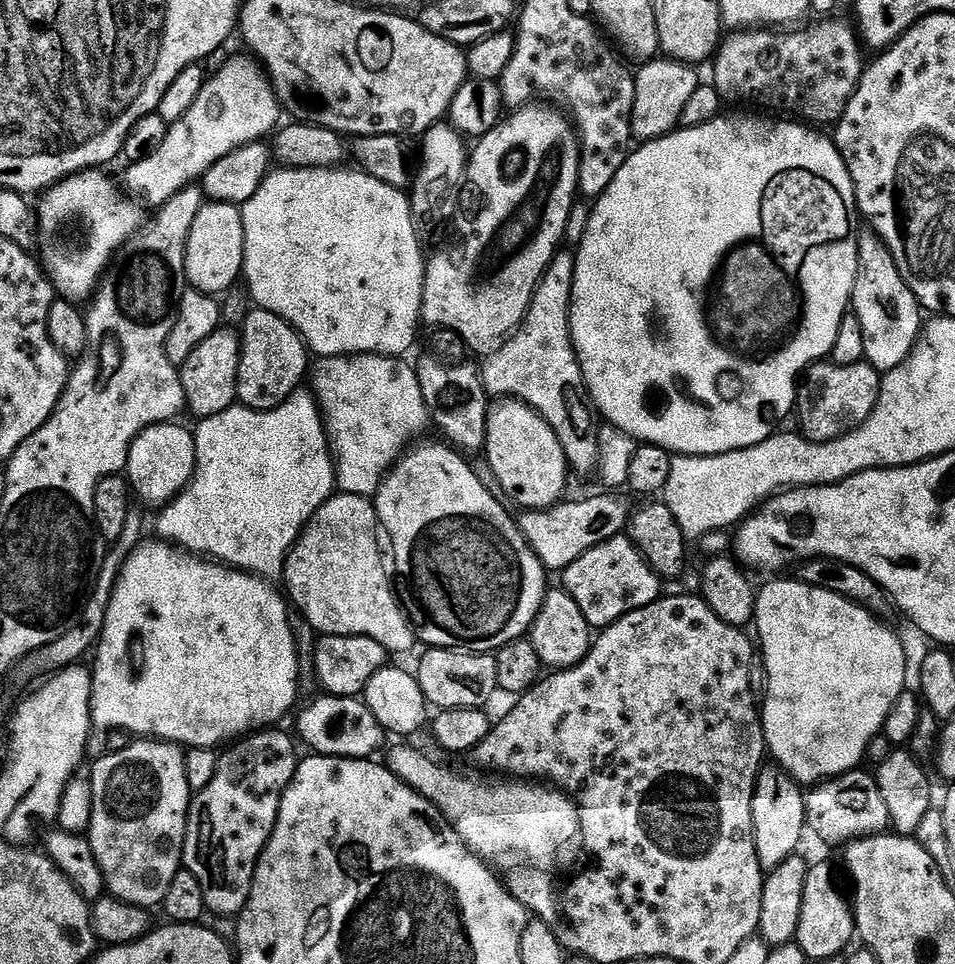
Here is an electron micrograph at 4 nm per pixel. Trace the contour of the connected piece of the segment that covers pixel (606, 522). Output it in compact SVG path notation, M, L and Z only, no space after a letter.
M588 496L585 500L572 500L553 504L550 508L524 510L519 513L518 523L525 542L532 553L540 559L545 569L563 570L570 567L578 557L594 546L625 531L630 515L620 500L612 496Z

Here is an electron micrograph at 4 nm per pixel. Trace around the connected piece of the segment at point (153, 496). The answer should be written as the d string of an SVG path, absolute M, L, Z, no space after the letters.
M180 422L151 424L143 428L133 440L128 451L126 479L131 491L144 500L162 506L176 499L185 486L192 481L196 469L196 438Z

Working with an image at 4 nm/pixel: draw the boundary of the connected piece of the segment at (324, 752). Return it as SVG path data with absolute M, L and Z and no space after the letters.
M320 694L313 704L308 704L296 720L300 736L309 744L313 753L321 756L346 756L349 760L375 757L384 744L384 727L374 718L363 699L354 696Z

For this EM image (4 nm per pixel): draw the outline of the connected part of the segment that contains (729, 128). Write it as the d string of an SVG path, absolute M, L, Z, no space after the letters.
M721 114L721 115L719 115L719 116L717 116L717 117L716 117L716 119L714 119L714 120L711 120L711 122L710 122L710 123L708 123L708 124L703 124L703 125L702 125L702 126L698 126L698 127L697 127L697 128L685 128L685 129L683 129L683 130L677 130L677 131L675 131L675 132L673 132L673 133L671 133L671 134L669 134L669 135L667 135L667 136L659 136L659 137L658 137L658 139L656 139L656 140L650 140L650 141L647 141L647 143L645 143L645 144L644 144L644 145L643 145L643 146L640 146L640 149L638 149L638 150L637 150L637 152L636 152L636 149L635 149L635 151L633 151L633 152L632 152L632 153L631 153L631 155L629 155L629 158L628 158L628 161L626 161L626 162L625 162L625 164L624 164L624 165L622 165L622 167L621 167L621 168L620 168L620 169L619 169L619 170L618 170L618 174L617 174L617 175L616 175L616 177L615 177L615 178L613 178L613 180L612 180L612 181L611 181L611 182L610 182L610 186L609 186L609 187L608 187L608 189L606 189L606 191L604 191L604 192L603 192L603 193L602 193L602 194L601 194L601 195L600 195L600 196L599 196L599 198L598 198L598 199L597 199L597 200L596 200L596 201L595 201L595 204L596 204L596 209L594 209L594 210L593 210L593 212L592 212L592 217L590 217L590 218L589 218L589 220L588 220L588 225L586 225L586 226L585 226L585 228L584 228L584 237L582 237L582 238L581 238L581 240L580 240L580 249L578 249L578 250L577 250L577 249L575 249L575 252L574 252L574 255L575 255L575 258L576 258L576 273L575 273L575 274L574 274L574 282L573 282L573 283L572 283L572 311L571 311L571 313L570 313L570 315L571 315L571 317L572 317L572 347L573 347L573 348L575 348L575 349L576 349L576 358L577 358L577 360L579 360L579 362L580 362L580 369L581 369L581 370L582 370L582 374L583 374L583 375L584 375L584 385L585 385L585 386L586 386L586 387L588 387L588 394L589 394L589 397L590 397L590 399L591 399L591 401L592 401L592 403L593 403L593 405L594 405L594 407L595 407L595 409L596 409L596 411L597 411L597 413L599 413L599 415L600 415L600 416L601 416L601 417L603 417L603 419L604 419L604 416L605 416L605 418L606 418L606 419L608 419L608 420L605 420L605 421L607 421L607 423L608 423L608 424L609 424L609 425L611 425L611 427L613 427L613 428L615 428L615 429L617 429L617 430L619 430L619 431L620 431L620 432L621 432L621 433L623 433L623 435L624 435L624 436L625 436L625 437L628 437L628 438L631 438L631 439L632 439L632 440L633 440L633 441L636 441L636 442L643 442L643 443L644 443L644 444L645 444L645 445L656 445L656 446L658 446L658 447L662 447L662 448L665 448L665 449L667 449L667 450L668 450L668 452L670 452L670 453L672 453L672 454L679 454L679 455L681 455L681 456L720 456L720 455L721 455L721 454L722 454L722 453L724 453L724 452L733 452L733 451L734 451L734 450L738 450L738 449L739 449L739 448L749 448L749 447L750 447L750 446L754 446L754 445L755 445L755 444L757 444L757 443L758 443L758 442L762 442L762 441L763 441L763 440L765 440L765 439L766 439L766 437L767 437L767 436L770 436L770 435L773 435L773 433L775 433L775 432L776 432L776 431L777 431L777 428L776 428L776 423L778 423L778 422L779 422L779 420L784 420L784 419L786 419L786 418L787 418L787 416L788 416L788 411L790 411L790 410L791 410L791 408L792 408L792 411L793 411L793 409L795 409L795 408L796 408L796 407L797 407L797 404L798 404L798 384L797 384L797 388L796 388L796 379L798 379L798 378L799 378L799 376L800 376L800 379L801 379L801 377L803 377L803 376L804 376L804 375L805 375L805 373L807 373L807 371L808 371L808 369L809 369L809 367L810 367L810 366L811 366L811 365L813 365L813 364L815 364L815 363L817 363L817 362L820 362L820 361L823 361L823 360L824 360L824 359L825 359L825 358L828 358L828 357L831 357L831 354L832 354L832 347L833 347L833 346L834 346L834 338L838 338L838 326L842 326L842 318L843 318L843 317L844 317L844 313L845 313L845 312L847 312L847 311L849 311L849 308L850 308L850 305L851 305L851 303L852 303L852 291L853 291L853 290L854 290L854 282L855 282L855 281L856 281L856 275L857 275L857 274L858 274L858 246L859 246L859 245L860 245L860 232L859 232L859 231L858 231L858 227L857 227L857 228L856 228L856 220L857 220L857 221L858 221L858 209L857 209L857 207L856 207L856 191L855 191L855 190L854 190L854 182L853 182L853 181L852 181L852 179L851 179L851 178L850 178L850 174L849 174L849 173L848 173L848 167L847 167L847 166L846 166L846 162L845 162L845 161L844 161L844 160L843 160L843 159L842 159L842 158L841 158L841 157L840 157L840 152L839 152L839 151L838 151L838 150L837 150L837 148L836 148L836 146L835 146L835 143L833 143L833 141L832 141L832 140L831 140L831 139L829 139L829 137L828 137L828 140L827 140L827 138L826 138L826 137L824 137L824 136L819 136L819 134L818 134L818 133L816 133L816 132L819 132L819 131L816 131L816 130L813 130L813 129L812 129L812 128L811 128L811 127L808 127L808 126L805 126L805 125L804 125L804 124L803 124L803 123L800 123L800 122L793 122L793 121L792 121L792 120L791 120L791 119L788 119L788 120L767 120L767 118L766 118L766 117L764 117L764 116L727 116L727 114Z

